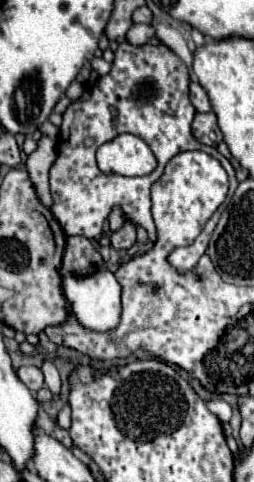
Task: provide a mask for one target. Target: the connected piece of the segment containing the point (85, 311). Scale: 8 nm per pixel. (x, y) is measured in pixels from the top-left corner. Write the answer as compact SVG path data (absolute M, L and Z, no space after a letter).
M101 268L91 276L65 276L63 278L63 292L71 308L75 310L75 316L85 328L107 332L119 324L119 300L121 300L121 286L115 280L115 276Z

